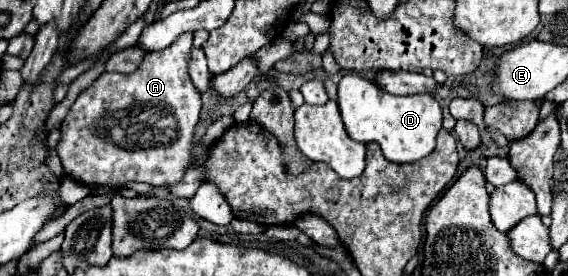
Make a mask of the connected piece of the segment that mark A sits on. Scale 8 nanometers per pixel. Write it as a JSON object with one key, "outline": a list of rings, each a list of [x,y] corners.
{"outline":[[[182,35],[182,39],[176,39],[170,47],[146,53],[136,71],[102,73],[88,89],[84,89],[60,125],[62,137],[56,151],[64,171],[86,185],[96,183],[118,187],[128,181],[142,181],[150,185],[180,183],[186,169],[208,153],[208,147],[194,139],[202,99],[188,75],[190,51],[192,35]]]}

